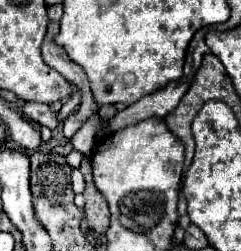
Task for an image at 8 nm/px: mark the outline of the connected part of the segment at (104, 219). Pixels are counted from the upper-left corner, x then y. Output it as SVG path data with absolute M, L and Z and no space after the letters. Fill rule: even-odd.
M85 156L81 166L79 166L81 174L85 176L85 220L87 220L87 226L91 230L95 230L97 234L103 234L109 226L109 208L107 208L107 200L103 198L103 194L97 190L97 186L93 184L93 178L91 178L91 156Z

